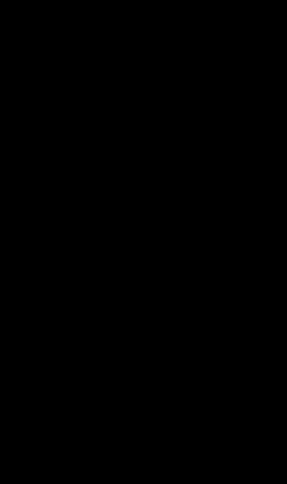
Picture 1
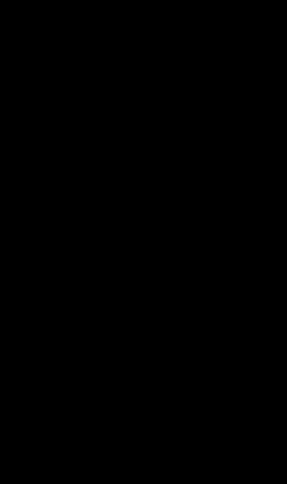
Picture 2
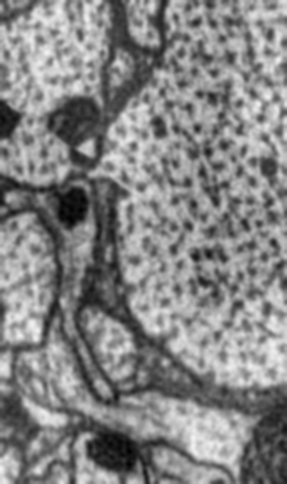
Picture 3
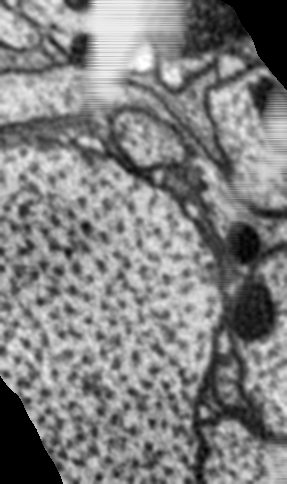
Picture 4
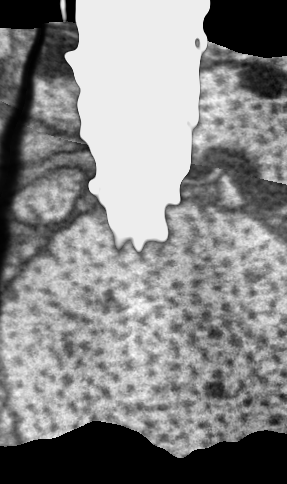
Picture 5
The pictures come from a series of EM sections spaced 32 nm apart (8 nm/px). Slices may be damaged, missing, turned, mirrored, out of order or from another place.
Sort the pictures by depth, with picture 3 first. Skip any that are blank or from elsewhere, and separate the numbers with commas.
3, 5, 4

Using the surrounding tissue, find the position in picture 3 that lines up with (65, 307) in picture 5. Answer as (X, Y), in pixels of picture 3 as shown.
(218, 327)

